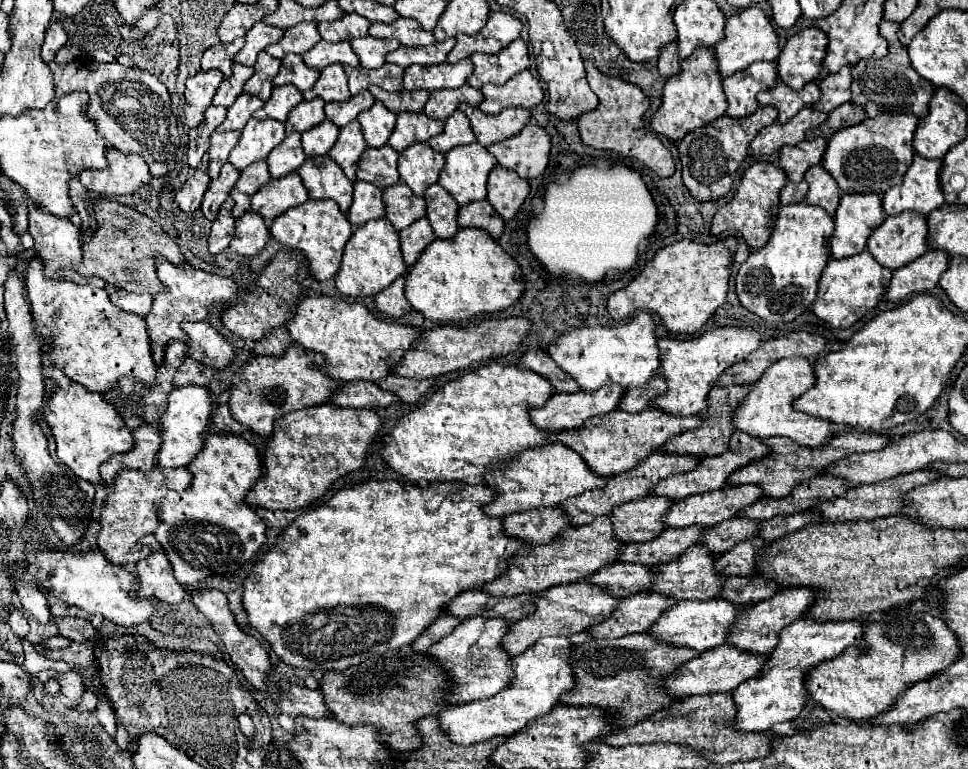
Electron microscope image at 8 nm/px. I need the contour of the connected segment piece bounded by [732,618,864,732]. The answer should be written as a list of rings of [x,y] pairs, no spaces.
[[[800,618],[786,626],[780,632],[780,642],[774,648],[770,660],[762,668],[760,674],[742,682],[732,694],[738,708],[736,714],[736,728],[746,732],[764,732],[770,730],[778,722],[794,720],[810,698],[806,690],[806,676],[808,672],[818,666],[820,662],[834,660],[840,656],[848,646],[860,646],[864,642],[862,634],[864,622],[860,620],[826,620],[818,622],[814,618]]]

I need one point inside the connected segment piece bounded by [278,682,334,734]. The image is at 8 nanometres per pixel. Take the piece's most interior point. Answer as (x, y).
(296, 702)

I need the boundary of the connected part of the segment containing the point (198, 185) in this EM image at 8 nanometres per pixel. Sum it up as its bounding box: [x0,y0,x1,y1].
[176,154,210,212]

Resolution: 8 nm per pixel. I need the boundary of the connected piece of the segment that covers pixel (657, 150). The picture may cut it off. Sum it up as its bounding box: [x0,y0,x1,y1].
[578,62,674,176]

